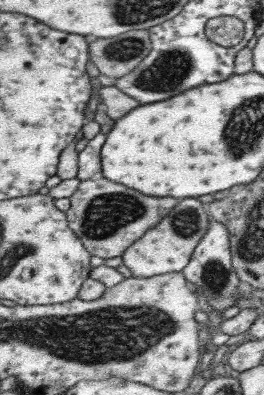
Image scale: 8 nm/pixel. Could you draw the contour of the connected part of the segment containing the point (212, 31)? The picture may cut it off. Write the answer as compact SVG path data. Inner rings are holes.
M232 16L214 17L206 22L204 34L213 46L234 47L243 40L244 24Z

